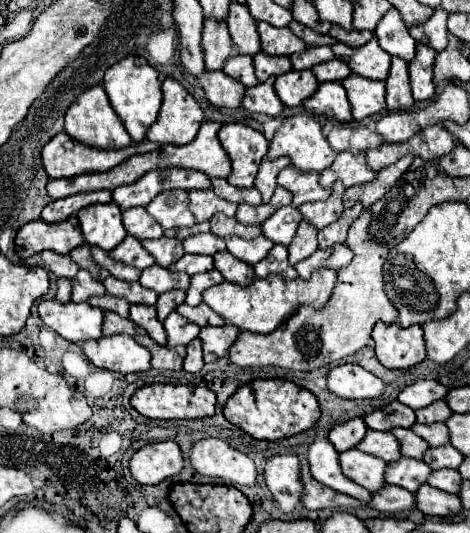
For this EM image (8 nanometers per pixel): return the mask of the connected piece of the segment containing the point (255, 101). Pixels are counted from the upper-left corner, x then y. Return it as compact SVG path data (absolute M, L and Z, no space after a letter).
M269 77L267 81L247 87L243 95L243 107L251 113L265 113L271 117L277 117L283 111L283 103L279 101L275 87L273 87L275 77Z

